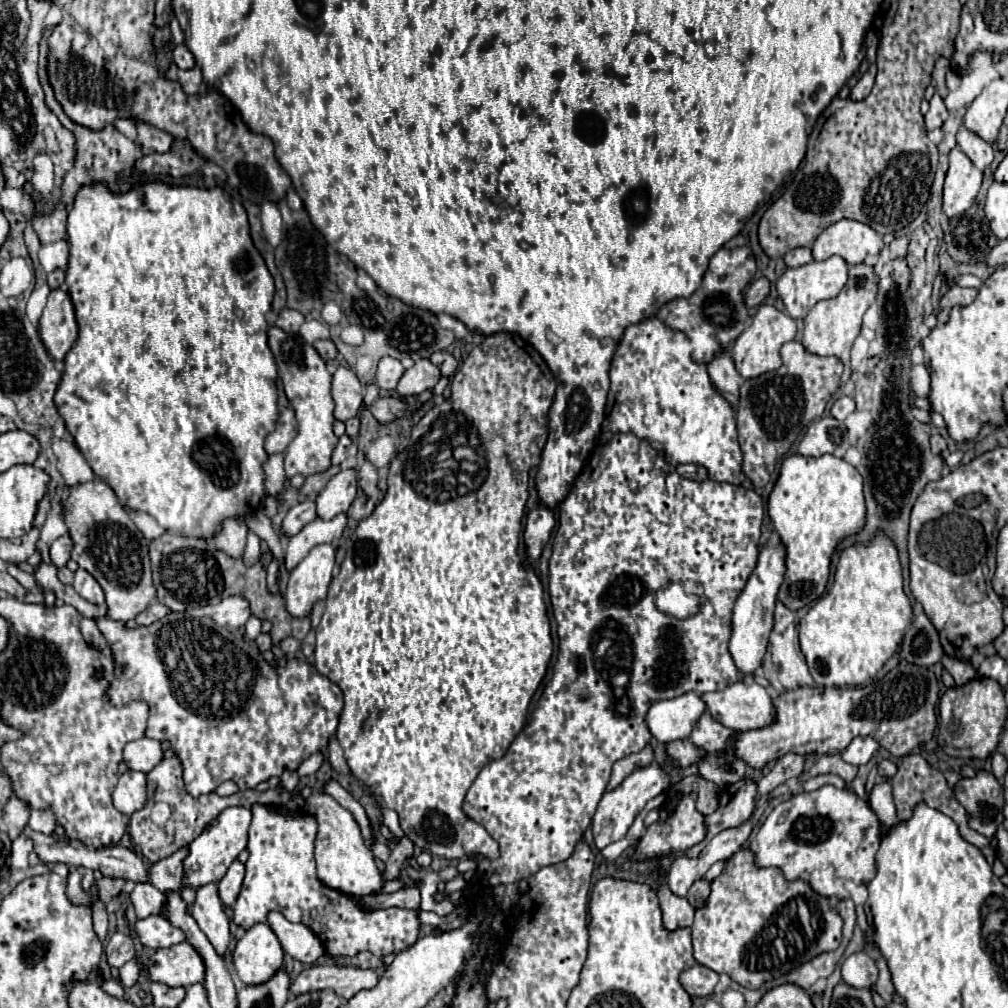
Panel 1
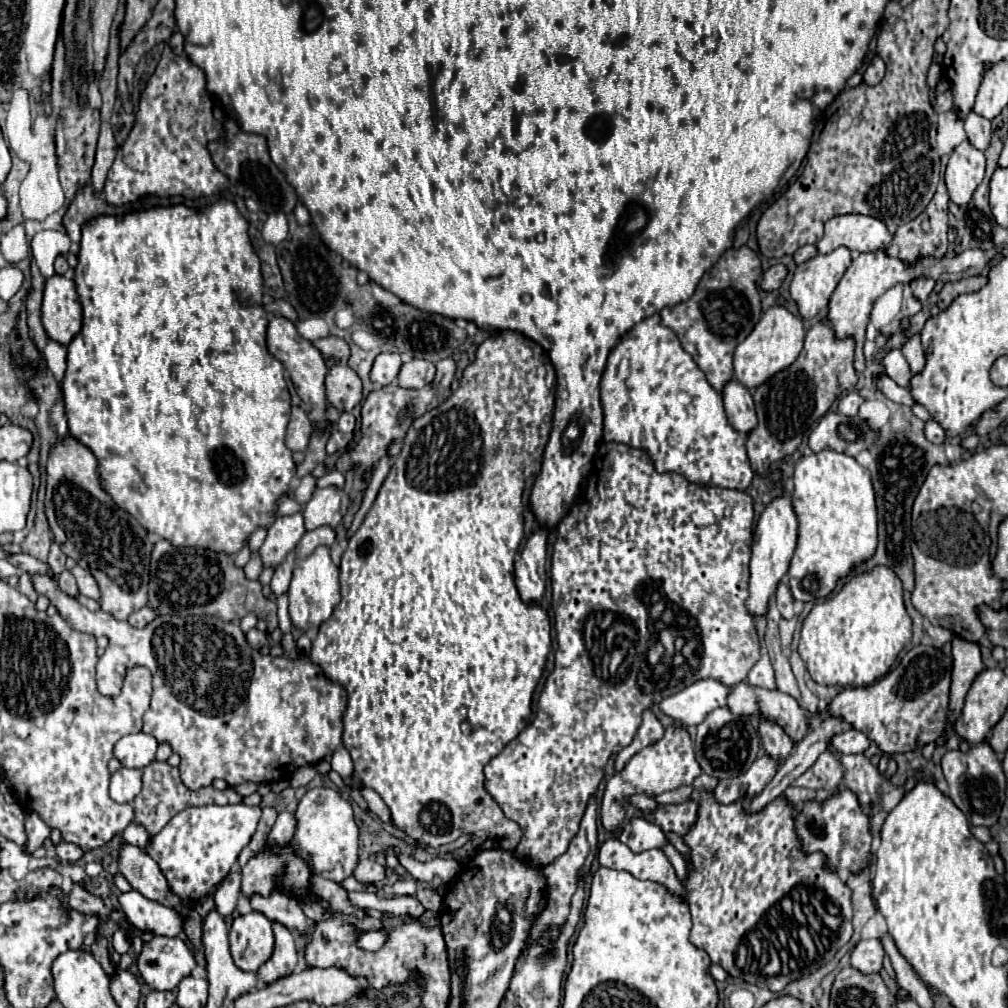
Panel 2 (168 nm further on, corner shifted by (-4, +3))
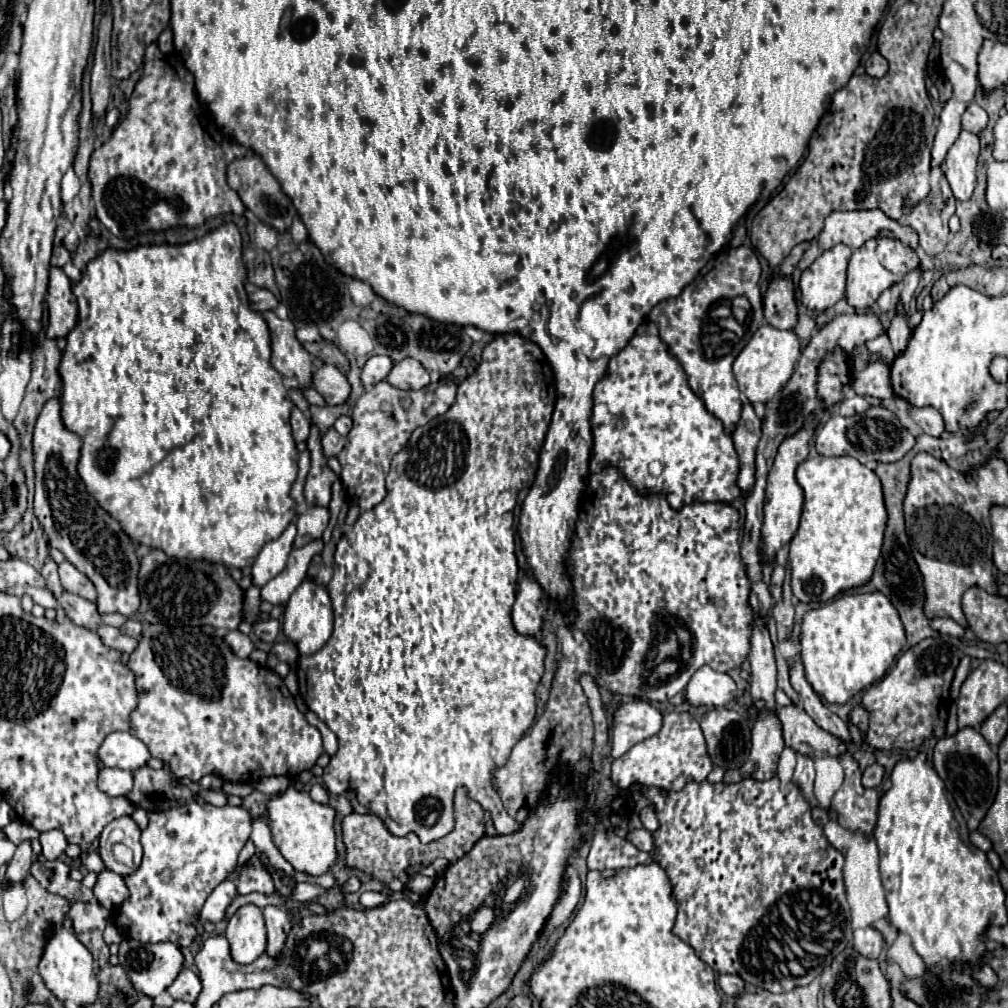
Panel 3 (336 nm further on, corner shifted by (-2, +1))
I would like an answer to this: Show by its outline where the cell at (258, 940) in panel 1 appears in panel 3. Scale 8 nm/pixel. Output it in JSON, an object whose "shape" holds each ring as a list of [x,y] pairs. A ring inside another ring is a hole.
{"shape":[[[256,905],[240,907],[226,927],[230,955],[240,965],[254,963],[266,951],[266,927]]]}

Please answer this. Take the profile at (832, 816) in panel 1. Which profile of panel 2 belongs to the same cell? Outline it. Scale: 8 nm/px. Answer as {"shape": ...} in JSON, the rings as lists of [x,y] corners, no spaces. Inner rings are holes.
{"shape":[[[848,789],[832,795],[828,801],[816,805],[808,803],[804,809],[798,811],[796,817],[796,831],[804,845],[806,853],[822,851],[826,855],[826,863],[832,871],[846,867],[852,873],[858,873],[866,865],[870,865],[872,859],[872,833],[870,833],[870,821],[866,813],[862,811],[856,795]]]}

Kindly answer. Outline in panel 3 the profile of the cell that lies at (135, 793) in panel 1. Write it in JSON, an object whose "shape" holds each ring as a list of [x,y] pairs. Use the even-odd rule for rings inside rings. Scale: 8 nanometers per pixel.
{"shape":[[[104,767],[100,771],[98,787],[108,797],[124,797],[124,795],[128,795],[132,785],[134,785],[134,781],[132,781],[132,773],[130,771],[110,769],[110,767]]]}

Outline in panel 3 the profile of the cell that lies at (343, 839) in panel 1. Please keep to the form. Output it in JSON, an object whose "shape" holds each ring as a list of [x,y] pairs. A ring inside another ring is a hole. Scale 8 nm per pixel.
{"shape":[[[288,787],[286,793],[282,793],[280,797],[268,803],[268,813],[270,813],[274,845],[296,871],[308,873],[312,877],[320,877],[330,871],[330,867],[338,859],[336,831],[334,831],[334,819],[336,819],[334,807],[330,807],[328,803],[326,805],[316,803],[312,801],[310,793]]]}

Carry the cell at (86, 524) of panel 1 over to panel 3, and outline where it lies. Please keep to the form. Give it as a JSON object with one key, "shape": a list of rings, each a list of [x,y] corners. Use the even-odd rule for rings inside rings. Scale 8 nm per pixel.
{"shape":[[[52,399],[48,405],[44,405],[36,427],[34,427],[34,469],[36,469],[36,495],[34,495],[34,515],[40,521],[44,533],[48,535],[48,541],[54,549],[62,551],[66,559],[82,571],[96,587],[98,599],[96,607],[100,613],[120,613],[124,617],[130,617],[138,613],[140,607],[140,595],[138,595],[138,569],[140,569],[140,557],[136,553],[138,543],[132,541],[122,525],[106,513],[98,501],[86,491],[86,485],[82,483],[78,475],[78,461],[80,461],[80,449],[82,441],[76,433],[68,431],[60,419],[60,401]]]}

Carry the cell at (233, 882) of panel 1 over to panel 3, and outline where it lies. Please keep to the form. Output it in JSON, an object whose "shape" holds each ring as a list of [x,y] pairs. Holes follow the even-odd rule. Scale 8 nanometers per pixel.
{"shape":[[[222,881],[206,899],[202,911],[200,911],[200,919],[202,921],[212,921],[218,923],[224,919],[224,913],[228,909],[228,905],[236,899],[236,885],[232,881]]]}

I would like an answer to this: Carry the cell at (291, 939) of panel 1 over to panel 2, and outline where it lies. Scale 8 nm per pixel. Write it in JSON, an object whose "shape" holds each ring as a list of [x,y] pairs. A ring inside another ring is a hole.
{"shape":[[[272,891],[268,897],[252,895],[250,905],[254,911],[264,913],[272,921],[280,921],[288,929],[296,929],[300,933],[314,929],[314,921],[302,913],[298,901],[288,891]]]}

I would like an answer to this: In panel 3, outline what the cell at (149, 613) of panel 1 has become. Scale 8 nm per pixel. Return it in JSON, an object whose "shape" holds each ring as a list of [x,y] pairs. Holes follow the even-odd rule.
{"shape":[[[126,619],[126,623],[120,627],[120,631],[128,637],[140,637],[142,633],[142,621],[134,621],[134,619]]]}

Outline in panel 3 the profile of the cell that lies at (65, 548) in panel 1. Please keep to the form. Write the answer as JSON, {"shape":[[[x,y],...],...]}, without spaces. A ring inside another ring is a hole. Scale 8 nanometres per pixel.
{"shape":[[[48,559],[48,561],[44,563],[44,567],[42,567],[40,573],[42,573],[42,577],[46,579],[48,589],[50,589],[52,593],[56,593],[56,597],[60,597],[62,585],[60,585],[60,579],[58,579],[58,565],[56,565],[52,559]]]}

